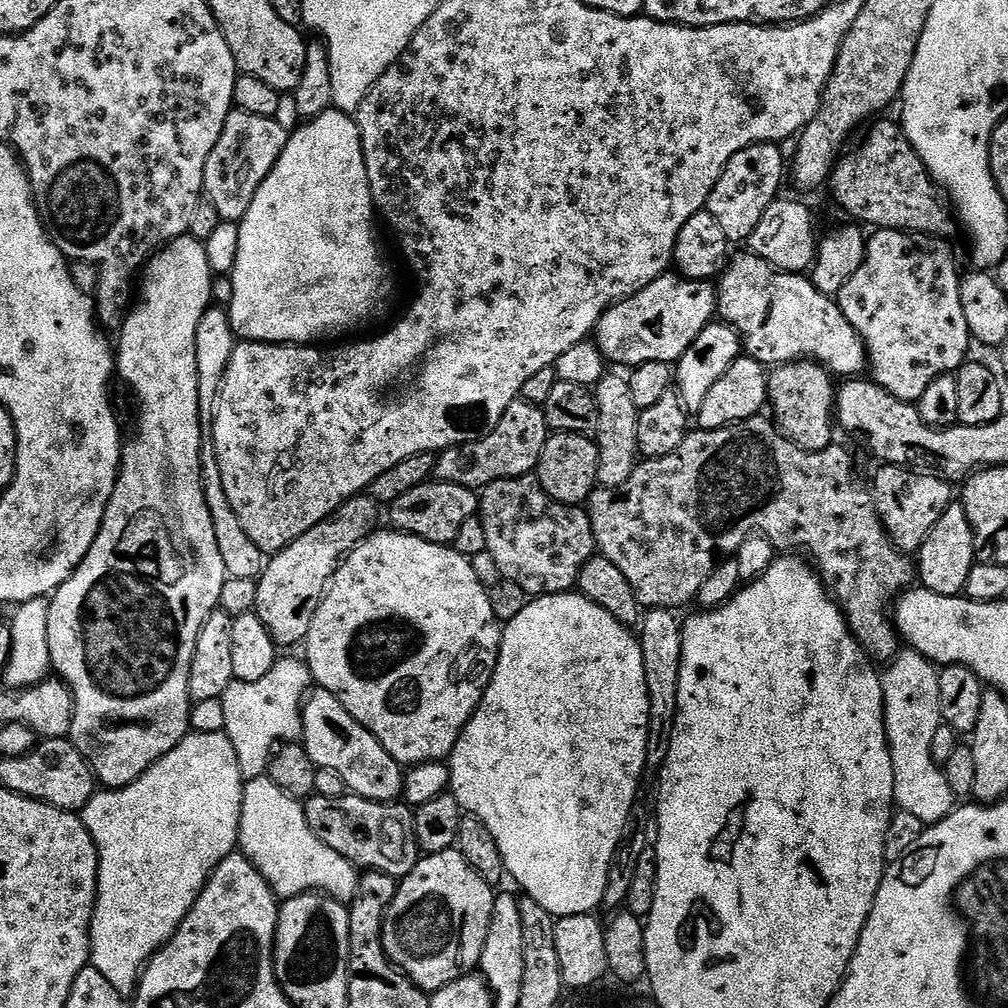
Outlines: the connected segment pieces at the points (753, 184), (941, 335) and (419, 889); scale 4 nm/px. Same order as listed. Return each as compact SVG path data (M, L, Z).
M755 144L730 158L708 199L706 210L714 214L718 226L730 242L747 242L754 234L762 214L781 195L780 183L786 180L786 158L774 144Z
M882 228L873 231L867 242L866 258L862 266L858 266L858 274L840 291L838 303L842 314L846 314L846 322L850 322L862 338L874 383L894 394L894 398L918 402L930 382L959 372L966 363L968 344L973 338L966 326L966 314L962 314L962 272L956 269L956 256L948 245L951 243L944 238Z
M455 848L433 852L421 858L414 870L400 880L394 900L384 915L382 946L393 964L421 990L429 994L437 992L442 986L469 975L479 965L496 896L493 885L487 884Z

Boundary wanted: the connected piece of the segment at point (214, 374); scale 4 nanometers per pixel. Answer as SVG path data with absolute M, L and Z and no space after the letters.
M212 306L202 314L202 322L198 322L198 338L196 353L198 354L198 394L200 395L200 425L202 426L202 450L200 451L200 472L204 476L204 493L210 506L210 518L214 518L214 538L218 542L218 551L222 553L222 566L226 566L229 576L234 578L250 578L256 580L264 572L266 553L254 546L250 534L242 530L242 522L238 514L230 506L230 498L226 498L226 490L222 490L222 470L218 470L218 454L214 450L212 431L216 395L222 386L222 378L226 374L226 366L230 362L230 354L234 354L238 343L236 332L232 329L231 315L223 307Z

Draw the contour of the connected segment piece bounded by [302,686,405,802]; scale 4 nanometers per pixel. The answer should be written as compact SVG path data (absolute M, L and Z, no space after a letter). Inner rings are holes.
M316 686L309 691L304 701L302 714L302 743L306 754L316 763L317 768L334 770L342 778L349 793L367 800L396 802L401 799L404 790L405 769L384 749L382 742L370 734L354 719L325 688Z

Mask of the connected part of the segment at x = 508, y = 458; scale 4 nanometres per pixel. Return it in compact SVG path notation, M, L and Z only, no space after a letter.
M517 399L502 414L498 426L481 440L472 440L469 444L456 444L445 448L436 457L435 479L442 484L457 484L463 488L482 490L490 482L498 482L515 476L527 476L540 461L542 450L546 446L550 429L544 409L538 404L527 404Z

